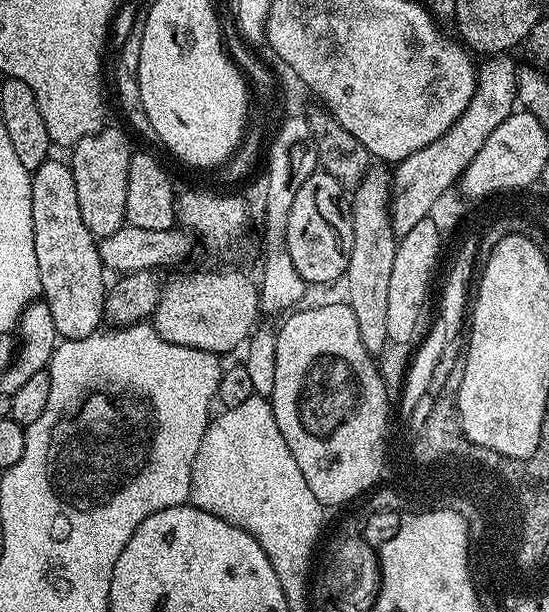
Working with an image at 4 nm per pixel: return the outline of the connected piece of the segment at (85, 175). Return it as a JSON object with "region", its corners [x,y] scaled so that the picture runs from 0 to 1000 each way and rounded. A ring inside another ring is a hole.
{"region":[[[189,208],[169,221],[155,221],[128,245],[126,268],[140,309],[140,330],[155,369],[179,391],[206,384],[231,359],[228,317],[235,314],[235,266],[242,239],[217,211]]]}

